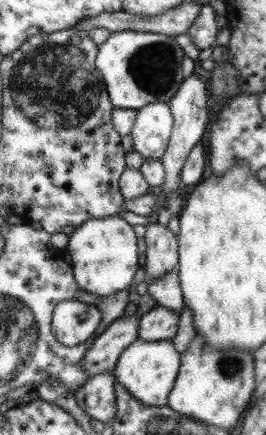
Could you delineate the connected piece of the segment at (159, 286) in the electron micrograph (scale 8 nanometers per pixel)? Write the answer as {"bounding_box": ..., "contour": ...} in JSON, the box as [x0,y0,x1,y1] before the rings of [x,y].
{"bounding_box":[145,268,185,314],"contour":[[[177,268],[163,278],[155,278],[145,283],[148,283],[148,294],[154,297],[157,306],[168,307],[179,314],[184,310],[185,305]]]}

